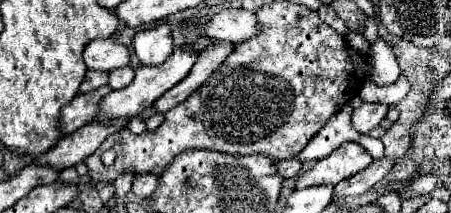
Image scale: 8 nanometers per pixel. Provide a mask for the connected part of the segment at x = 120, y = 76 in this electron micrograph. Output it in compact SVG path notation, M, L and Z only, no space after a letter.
M127 66L127 68L117 68L117 70L111 70L109 74L109 86L113 90L121 90L125 86L129 86L133 82L133 70Z

